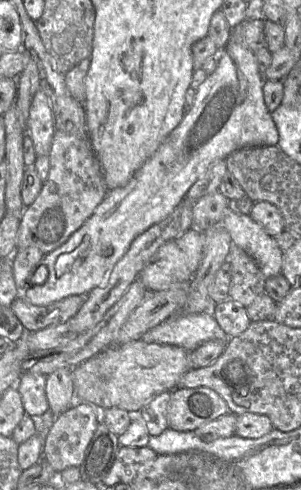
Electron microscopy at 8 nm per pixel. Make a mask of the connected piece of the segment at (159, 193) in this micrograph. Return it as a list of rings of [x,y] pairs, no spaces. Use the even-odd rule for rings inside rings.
[[[229,41],[224,48],[218,48],[217,67],[196,90],[194,103],[190,110],[186,111],[180,124],[171,131],[153,156],[134,173],[126,185],[108,191],[84,224],[64,244],[44,255],[35,265],[39,267],[36,280],[26,285],[20,296],[33,305],[46,306],[68,296],[88,295],[104,282],[115,264],[127,252],[132,241],[149,227],[169,216],[193,184],[214,163],[226,160],[231,153],[241,148],[277,145],[278,130],[263,97],[265,80],[259,71],[254,52]]]

